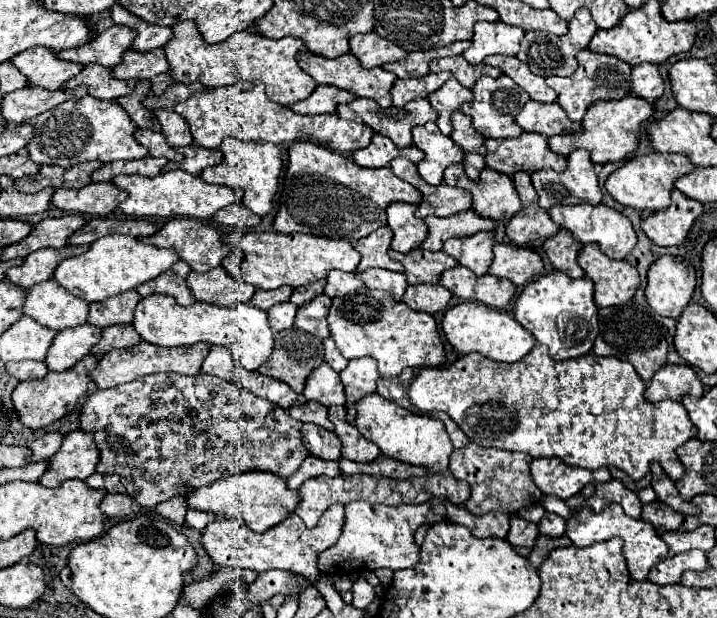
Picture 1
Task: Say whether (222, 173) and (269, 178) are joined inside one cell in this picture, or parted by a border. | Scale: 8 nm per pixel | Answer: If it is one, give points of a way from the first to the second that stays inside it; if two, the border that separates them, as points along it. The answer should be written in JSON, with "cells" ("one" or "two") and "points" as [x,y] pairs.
{"cells":"one","points":[[265,176]]}

